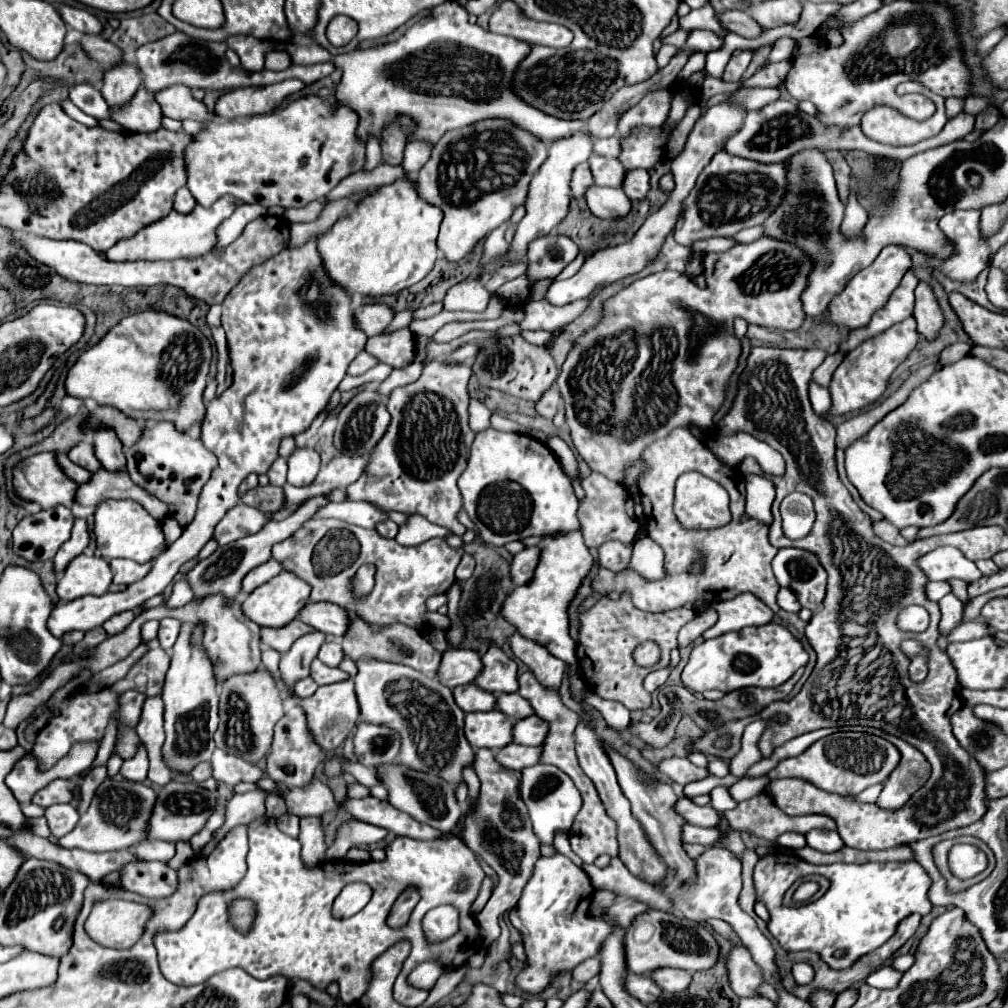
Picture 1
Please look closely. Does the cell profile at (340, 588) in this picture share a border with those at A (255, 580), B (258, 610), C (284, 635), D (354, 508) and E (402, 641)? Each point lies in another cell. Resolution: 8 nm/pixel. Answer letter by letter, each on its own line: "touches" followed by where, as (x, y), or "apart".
A: touches (279, 562)
B: touches (300, 579)
C: apart
D: touches (345, 522)
E: touches (384, 624)

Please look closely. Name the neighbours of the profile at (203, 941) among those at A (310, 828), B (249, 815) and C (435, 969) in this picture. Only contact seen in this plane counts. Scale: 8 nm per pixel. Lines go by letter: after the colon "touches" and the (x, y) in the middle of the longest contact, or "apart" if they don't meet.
A: touches (301, 857)
B: touches (256, 818)
C: touches (416, 966)

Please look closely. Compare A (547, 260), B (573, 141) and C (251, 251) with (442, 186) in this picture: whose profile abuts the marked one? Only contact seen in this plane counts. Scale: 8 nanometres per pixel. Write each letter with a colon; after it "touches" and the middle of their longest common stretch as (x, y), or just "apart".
A: apart
B: touches (535, 173)
C: apart

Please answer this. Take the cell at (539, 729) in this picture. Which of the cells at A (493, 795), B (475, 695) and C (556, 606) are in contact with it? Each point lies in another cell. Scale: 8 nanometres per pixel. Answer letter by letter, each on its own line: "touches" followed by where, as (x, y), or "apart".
A: apart
B: apart
C: apart

